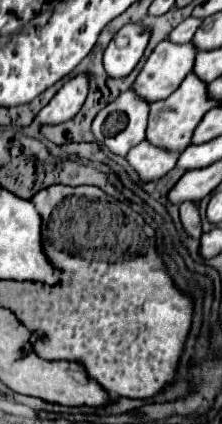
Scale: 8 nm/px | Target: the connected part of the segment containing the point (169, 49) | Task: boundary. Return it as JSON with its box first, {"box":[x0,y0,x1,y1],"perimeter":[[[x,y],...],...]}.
{"box":[133,39,197,101],"perimeter":[[[169,39],[161,41],[149,55],[141,73],[137,75],[133,89],[147,101],[167,99],[193,71],[197,49],[193,43],[173,43]]]}

